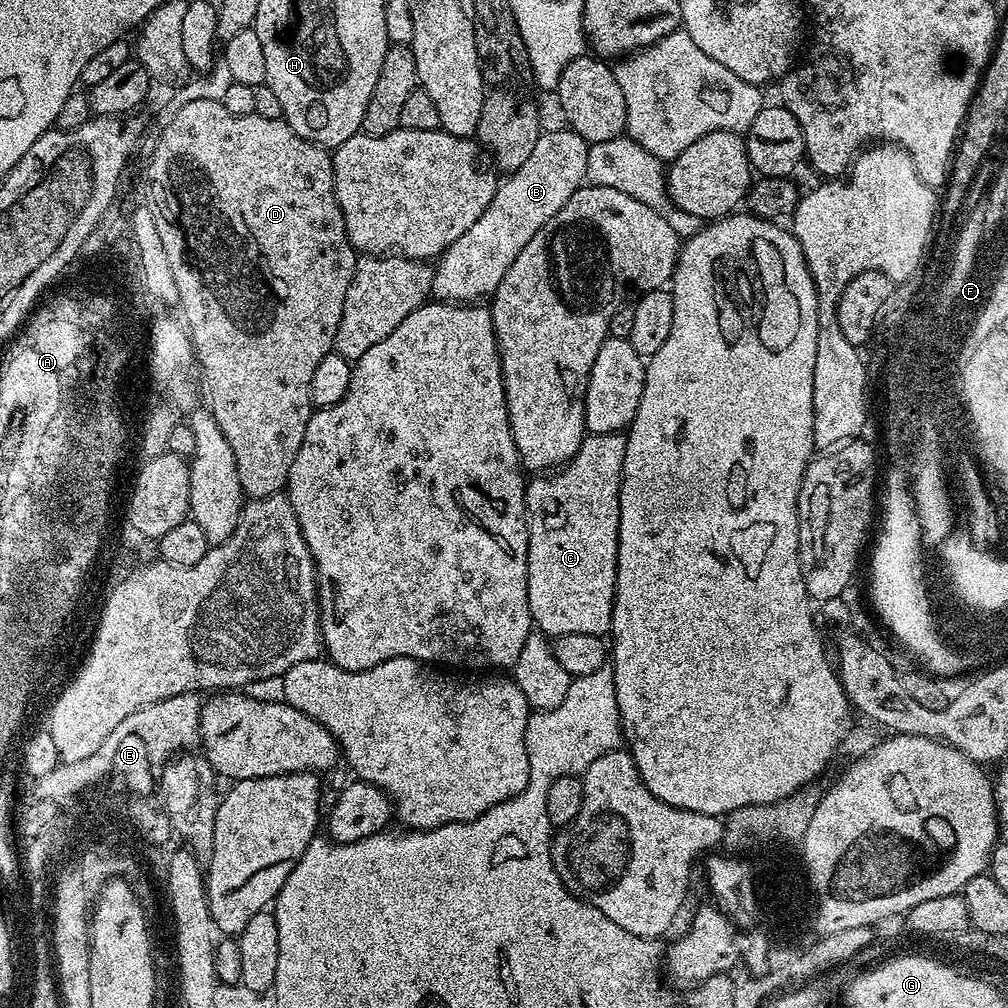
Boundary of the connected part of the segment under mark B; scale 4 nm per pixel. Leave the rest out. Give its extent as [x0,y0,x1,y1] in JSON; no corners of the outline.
[432,131,589,302]

